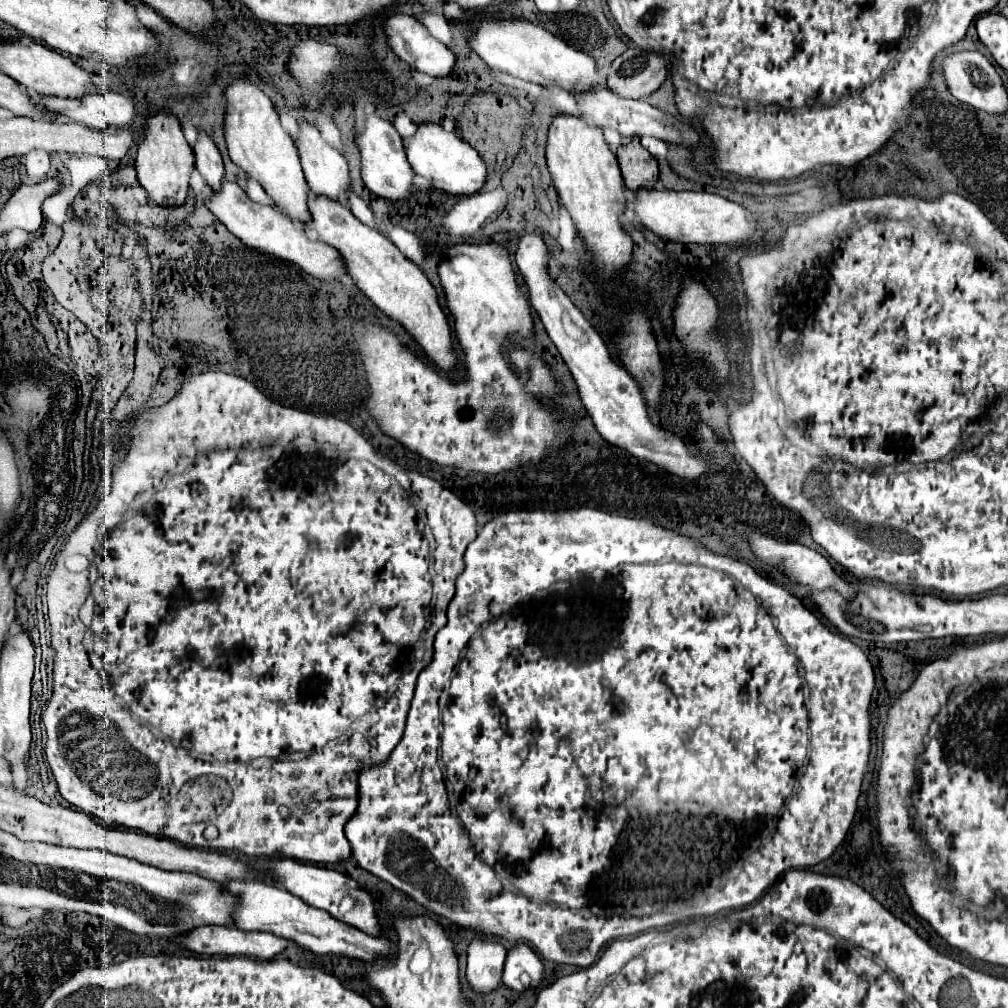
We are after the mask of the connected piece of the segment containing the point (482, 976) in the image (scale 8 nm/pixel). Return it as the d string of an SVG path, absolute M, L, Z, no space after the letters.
M473 940L467 950L467 980L479 994L489 994L501 982L505 946L497 940Z

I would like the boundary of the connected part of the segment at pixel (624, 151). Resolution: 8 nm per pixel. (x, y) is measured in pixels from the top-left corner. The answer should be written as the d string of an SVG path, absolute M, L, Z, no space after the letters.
M633 140L629 146L621 146L617 150L617 158L625 186L631 192L655 188L655 182L659 182L657 160L639 144L639 140Z

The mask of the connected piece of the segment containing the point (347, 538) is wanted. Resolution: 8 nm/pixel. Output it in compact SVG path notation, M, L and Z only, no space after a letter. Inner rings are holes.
M205 372L205 374L197 374L197 376L191 376L191 378L189 378L189 380L185 380L185 382L183 382L183 388L181 388L181 392L179 392L179 394L177 394L177 396L175 396L175 398L173 398L173 400L171 400L171 402L167 402L167 404L165 404L165 406L161 406L161 408L157 408L157 410L153 410L153 412L149 412L149 414L145 414L145 416L143 416L143 418L139 418L139 420L137 420L137 422L135 422L135 424L133 424L133 426L131 426L131 430L129 430L129 432L131 432L131 436L133 436L133 442L131 442L131 450L129 450L129 456L127 456L127 458L125 458L125 460L123 460L123 462L121 462L121 464L117 464L117 466L115 466L115 468L113 468L113 470L111 470L111 492L119 492L119 476L121 476L121 482L123 482L123 486L125 486L125 488L123 488L123 490L121 490L121 492L129 492L129 504L130 504L130 507L129 507L129 508L128 508L128 509L127 509L127 511L129 511L129 512L128 512L128 513L127 513L127 515L128 515L128 516L127 516L127 520L125 520L125 522L123 522L123 524L119 524L119 526L117 526L117 528L115 528L115 530L113 530L113 532L111 532L111 534L109 534L109 536L107 536L107 540L105 540L105 544L103 544L103 546L101 546L101 548L99 548L99 556L97 556L97 530L99 530L99 524L101 524L101 520L95 520L95 512L93 512L93 514L89 514L89 516L87 516L87 518L85 518L85 520L83 520L83 522L81 522L81 524L79 524L79 526L77 526L77 528L75 528L75 532L73 532L73 534L71 534L71 536L69 536L69 542L67 542L67 546L65 546L65 548L63 548L63 552L61 552L61 554L59 554L59 556L57 556L57 558L55 558L55 564L53 564L53 570L51 570L51 574L49 574L49 576L47 576L47 606L49 606L49 624L51 624L51 646L53 646L53 650L55 650L55 668L53 668L53 696L51 696L51 700L49 700L49 704L47 704L47 708L45 708L45 712L43 712L43 726L45 726L45 732L47 732L47 746L45 746L45 760L47 760L47 762L49 762L49 764L51 764L51 772L53 772L53 776L55 776L55 782L57 782L57 786L59 786L59 794L61 794L61 796L63 796L63 798L65 798L65 800L67 800L67 802L69 802L69 804L71 804L71 806L75 806L75 808L77 808L77 810L81 810L81 812L85 812L85 814L89 814L89 816L95 816L95 818L99 818L99 820L101 820L101 822L105 822L105 824L107 824L107 826L121 826L121 828L129 828L129 830L139 830L139 832L145 832L145 834L149 834L149 836L157 836L157 838L169 838L169 840L175 840L175 842L179 842L179 844L185 844L185 846L193 846L193 848L211 848L211 850L219 850L219 852L223 852L223 850L237 850L237 852L241 852L241 854L245 854L245 856L249 856L249 858L261 858L261 856L265 856L265 858L297 858L297 860L301 860L301 862L315 862L315 864L337 864L337 862L345 862L345 860L347 860L347 858L349 858L349 856L351 856L351 846L349 846L349 842L347 842L347 838L345 838L345 834L343 834L343 826L345 826L345 822L347 822L347 820L349 820L349 818L351 818L351 816L353 816L353 812L355 812L355 810L357 810L357 774L359 774L359 770L361 770L361 764L375 764L375 762L381 762L381 760L385 760L385 758L387 758L387 756L389 756L389 754L391 754L391 750L393 750L393 748L395 748L395 746L397 746L397 742L399 742L399 740L401 740L401 734L403 734L403 728L405 728L405 716L407 716L407 710L409 710L409 704L411 704L411 698L413 698L413 688L415 688L415 680L417 680L417 674L419 674L419 672L421 672L421 668L425 668L425 666L427 666L427 665L428 665L428 664L429 664L429 663L430 663L430 662L431 662L431 660L432 660L432 657L433 657L433 653L434 653L434 647L433 647L433 643L434 643L434 639L435 639L435 635L436 635L436 633L437 633L437 632L438 632L438 630L439 630L439 629L440 629L440 628L442 628L442 627L443 627L443 626L445 626L445 624L446 624L446 623L447 623L447 616L446 616L446 613L447 613L447 608L448 608L448 605L449 605L449 603L450 603L450 602L451 602L451 598L453 598L453 594L455 594L455 578L457 578L457 574L459 574L459 572L461 572L461 570L463 570L463 554L465 554L465 548L467 548L467 544L469 544L469 542L473 542L473 540L475 540L475 536L477 536L477 524L475 524L475 516L473 516L473 510L471 510L471 508L469 508L469 506L467 506L467 502L465 502L465 501L464 501L464 500L462 500L462 499L461 499L461 498L457 498L457 496L455 496L455 494L453 494L453 492L451 492L451 490L447 490L447 488L443 488L443 486L441 486L441 484L439 484L439 482L435 482L435 480L431 480L431 478L425 478L425 476L419 476L419 473L418 473L418 472L413 472L413 474L411 474L411 472L409 472L409 471L407 471L407 470L405 470L405 469L404 469L404 468L403 468L403 467L401 467L401 466L399 466L399 464L397 464L397 462L395 462L395 460L391 460L391 458L387 458L387 456L383 456L383 454L381 454L381 453L380 453L380 452L379 452L379 451L378 451L378 450L376 450L376 449L375 449L375 448L374 448L374 447L373 447L373 446L372 446L372 444L370 444L370 442L369 442L369 441L368 441L368 440L367 440L367 438L366 438L366 437L365 437L365 436L364 436L364 435L363 435L363 434L361 434L361 432L359 432L359 431L358 431L358 430L356 430L356 429L355 429L355 428L353 428L353 426L351 426L351 424L347 424L347 422L345 422L345 421L344 421L344 420L341 420L341 419L339 419L339 418L335 418L335 416L325 416L325 414L313 414L313 412L301 412L301 410L295 410L295 408L292 408L292 407L290 407L290 406L281 406L281 404L279 404L279 402L275 402L275 401L274 401L274 400L272 400L272 399L271 399L271 398L268 398L268 397L267 397L267 396L265 396L265 394L263 394L263 392L261 392L261 390L257 390L257 388L255 388L255 386L253 386L253 384L251 384L251 382L249 382L249 380L245 380L245 378L239 378L239 376L231 376L231 374L225 374L225 372ZM93 560L95 560L95 562L97 562L97 566L99 566L99 578L97 578L97 584L95 584L95 586L93 586L93 596L95 596L95 616L93 616L93 624L91 624L91 630L93 630L93 637L92 637L92 633L91 633L91 631L90 631L90 630L89 630L89 627L88 627L88 626L89 626L89 625L84 625L84 624L83 624L83 622L81 622L81 620L80 620L80 618L79 618L79 608L81 608L81 606L83 606L83 602L85 602L85 600L86 600L86 599L87 599L87 597L88 597L88 596L89 596L89 594L90 594L90 590L91 590L91 588L90 588L90 585L91 585L91 583L90 583L90 581L89 581L89 570L90 570L90 568L91 568L91 566L92 566L92 565L93 565ZM93 640L95 640L95 652L97 652L97 654L99 654L99 656L101 656L101 660L103 660L103 664L105 664L105 672L107 672L107 676L109 676L109 682L111 682L111 688L109 688L109 686L107 686L107 684L105 684L105 682L103 682L103 678L101 678L101 674L99 674L99 672L97 672L97 670L95 670L95 667L94 667L94 666L93 666L93 661L97 661L97 657L99 657L99 656L96 656L96 655L95 655L95 653L94 653L94 650L93 650ZM419 640L423 640L423 656L421 656L421 658L417 658L417 656L415 656L415 654L413 654L413 646L415 646L415 644L417 644L417 642L419 642ZM393 684L395 684L395 686L397 686L397 690L395 690L395 692L393 692L393 694L391 694L391 696L387 696L387 690L389 690L389 686L393 686ZM113 692L115 692L115 694L117 694L117 696L119 696L119 698L121 698L121 700L123 700L123 702L125 702L125 704L127 704L127 706L129 706L129 710L125 710L125 708L123 708L123 706L121 706L121 704L119 704L119 702L117 702L117 698L115 698L115 694L113 694ZM379 698L381 698L381 700L385 700L385 704L383 704L383 706L381 706L381 708L377 708L377 709L375 709L375 710L376 710L376 711L375 711L375 716L376 716L376 717L374 717L374 718L373 718L373 717L371 717L371 718L369 718L369 717L368 717L368 712L367 712L367 710L369 710L369 708L371 708L371 706L375 706L375 702L377 702L377 700L379 700ZM199 776L217 776L217 778L223 778L223 780L225 780L225 786L227 786L227 788L229 788L229 790L225 790L225 792L223 792L223 790L221 790L221 800L203 800L203 802L179 802L179 800L181 800L181 798L183 798L183 796L181 796L181 790L183 790L183 786L185 786L185 784L187 784L187 782L191 782L191 780L195 780L195 778L199 778ZM209 824L213 824L213 826L217 826L217 830L219 830L219 836L217 836L217 838L215 838L215 840L205 840L205 838L203 838L203 830L205 830L205 828L207 828L207 826L209 826Z

